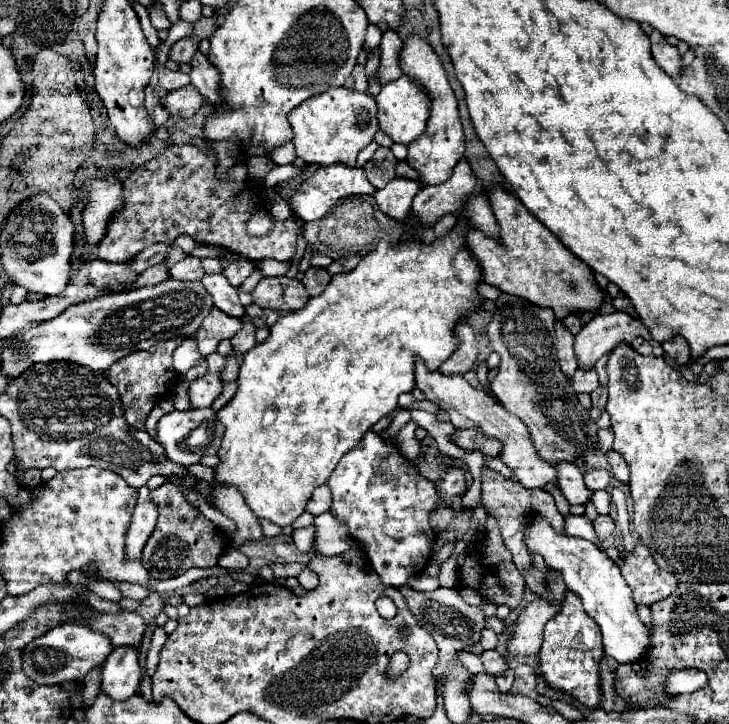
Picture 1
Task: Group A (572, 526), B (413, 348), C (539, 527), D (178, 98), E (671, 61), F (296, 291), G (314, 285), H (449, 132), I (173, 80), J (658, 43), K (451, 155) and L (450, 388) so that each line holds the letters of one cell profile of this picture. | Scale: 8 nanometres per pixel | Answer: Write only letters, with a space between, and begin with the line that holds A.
A
B
C
D
E J
F
G
H K
I
L

